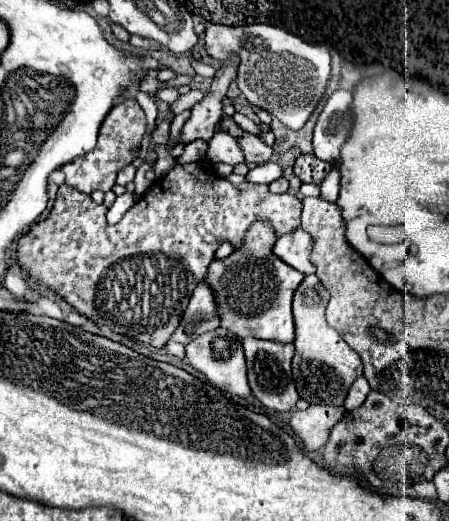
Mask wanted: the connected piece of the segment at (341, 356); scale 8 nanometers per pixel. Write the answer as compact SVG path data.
M316 275L304 277L300 287L294 293L292 313L296 325L296 355L292 359L292 375L296 381L296 389L302 399L308 403L322 403L322 405L342 405L350 385L356 377L362 375L364 365L360 355L350 349L350 345L340 337L336 329L326 323L324 309L328 305L328 291L320 283Z

